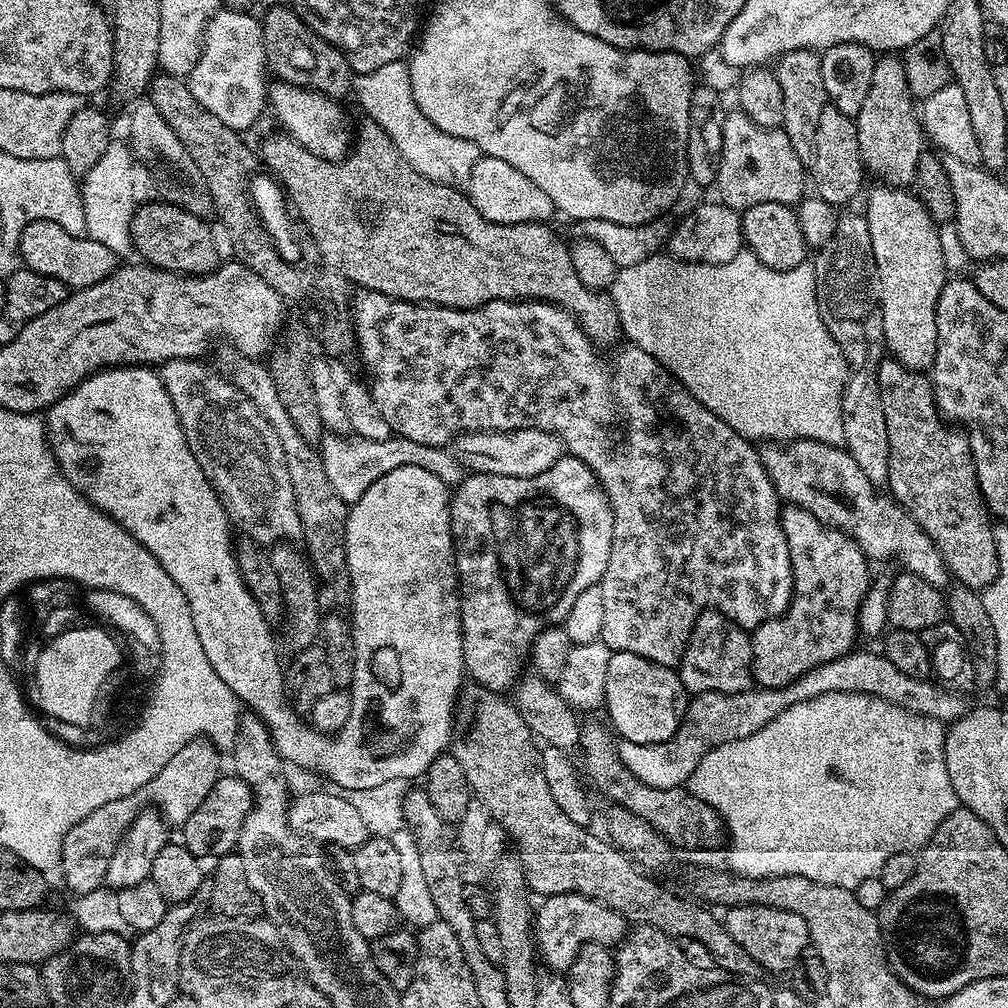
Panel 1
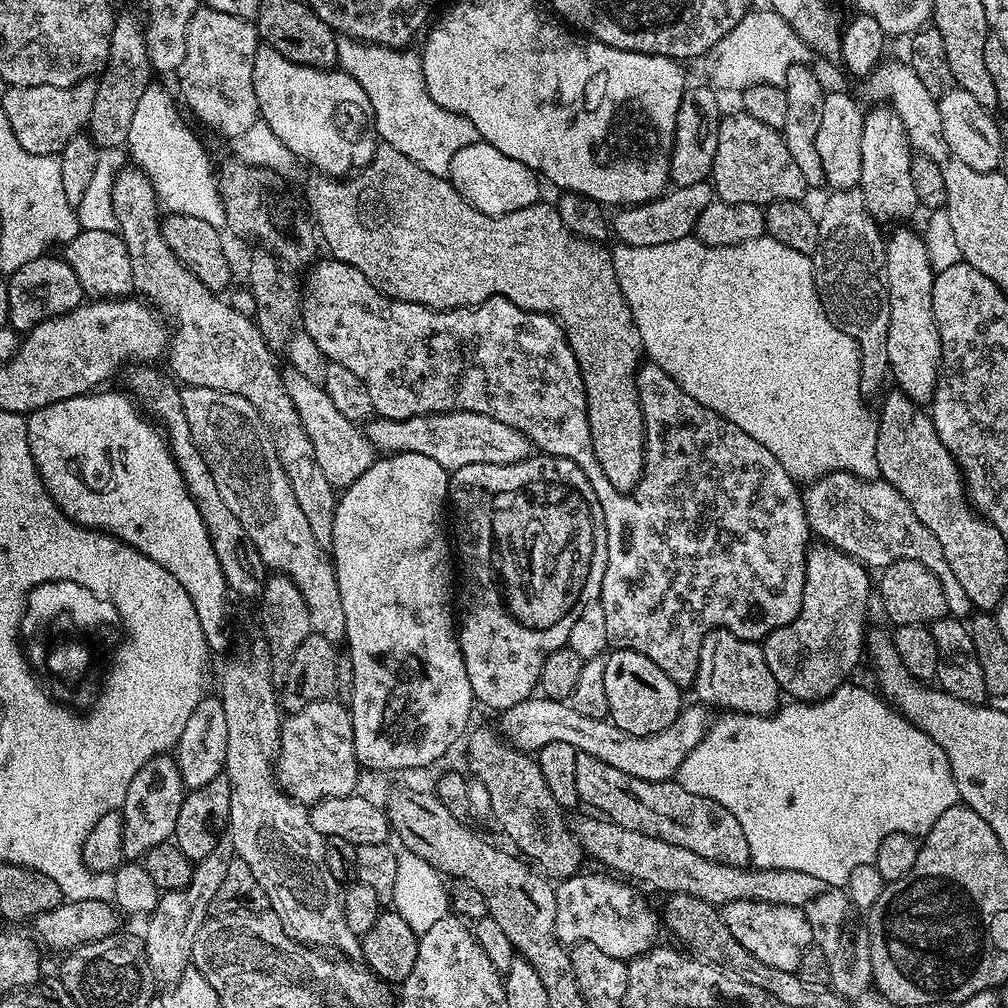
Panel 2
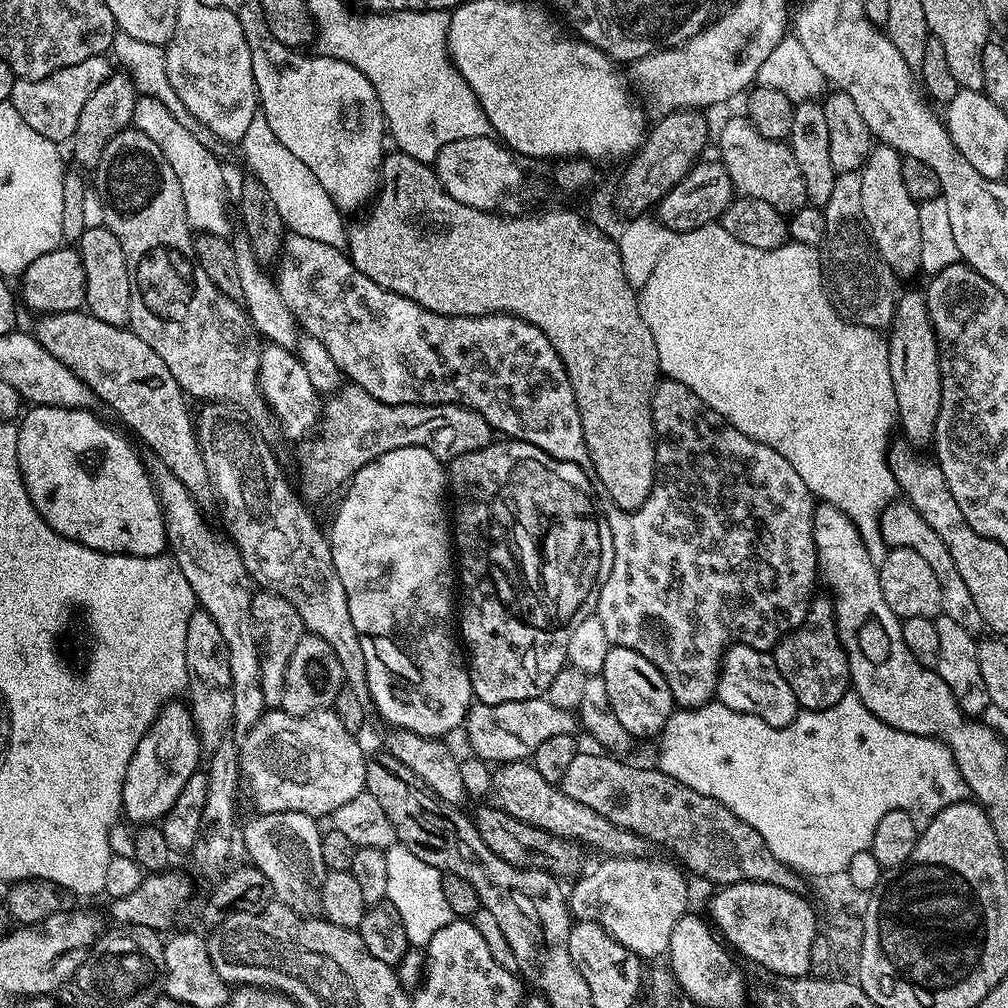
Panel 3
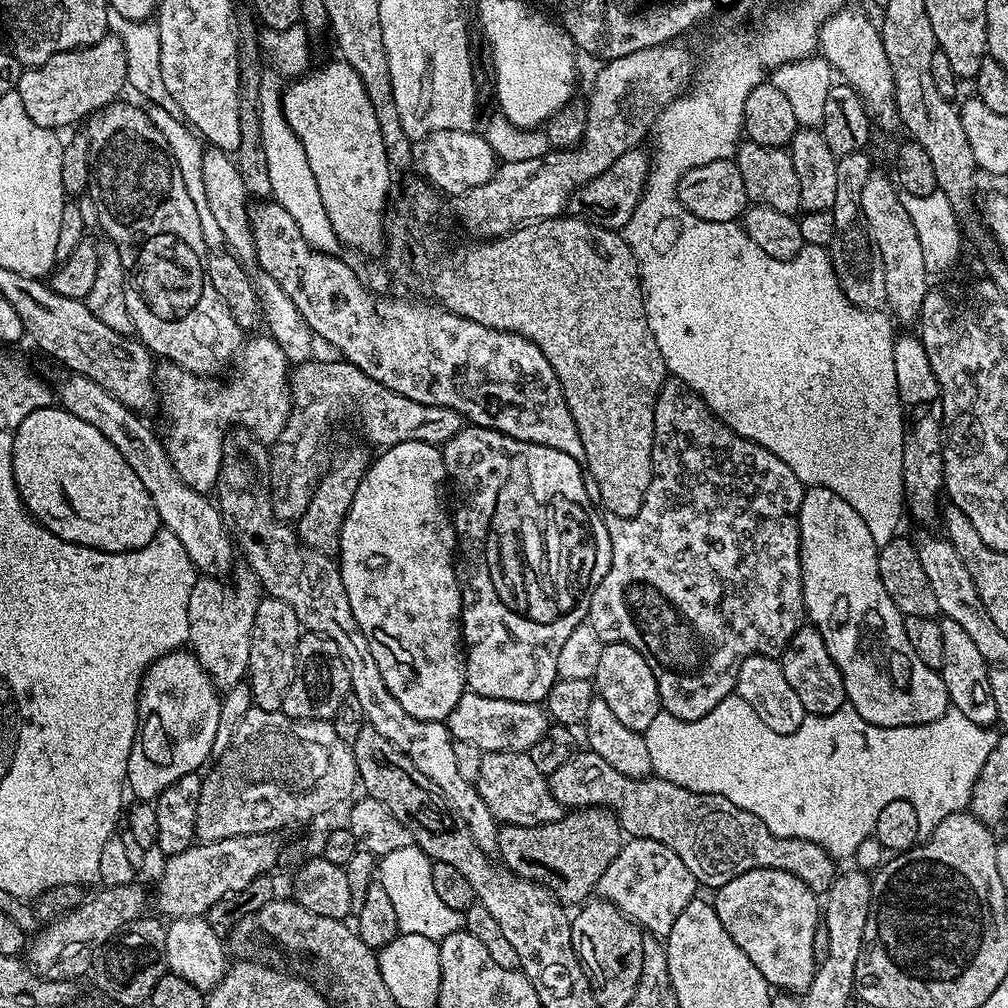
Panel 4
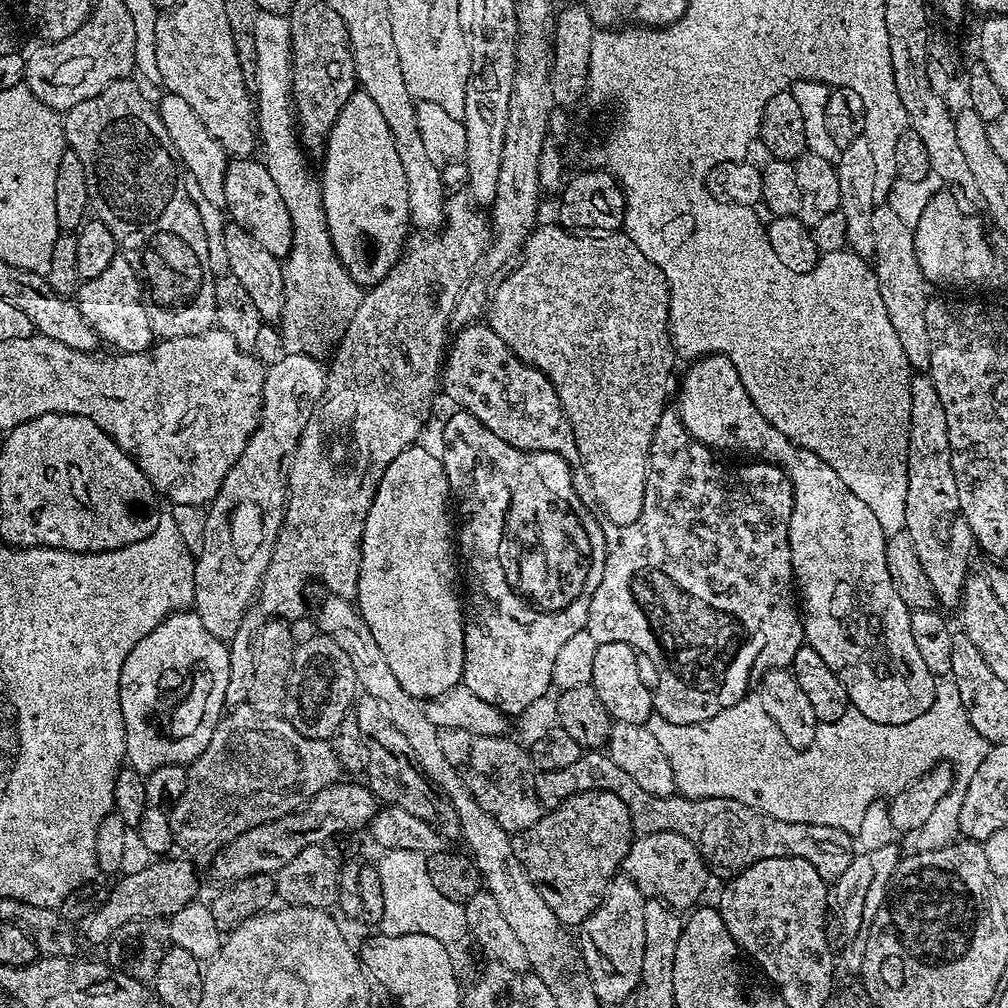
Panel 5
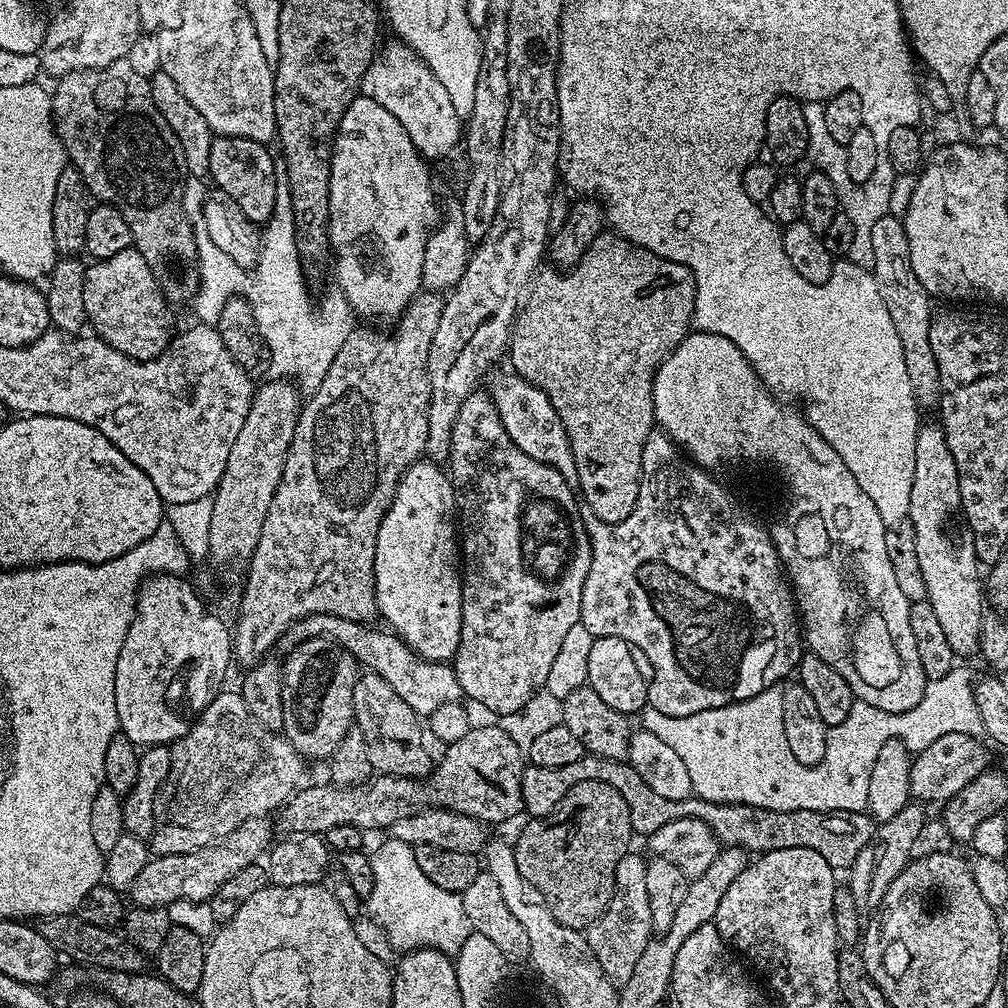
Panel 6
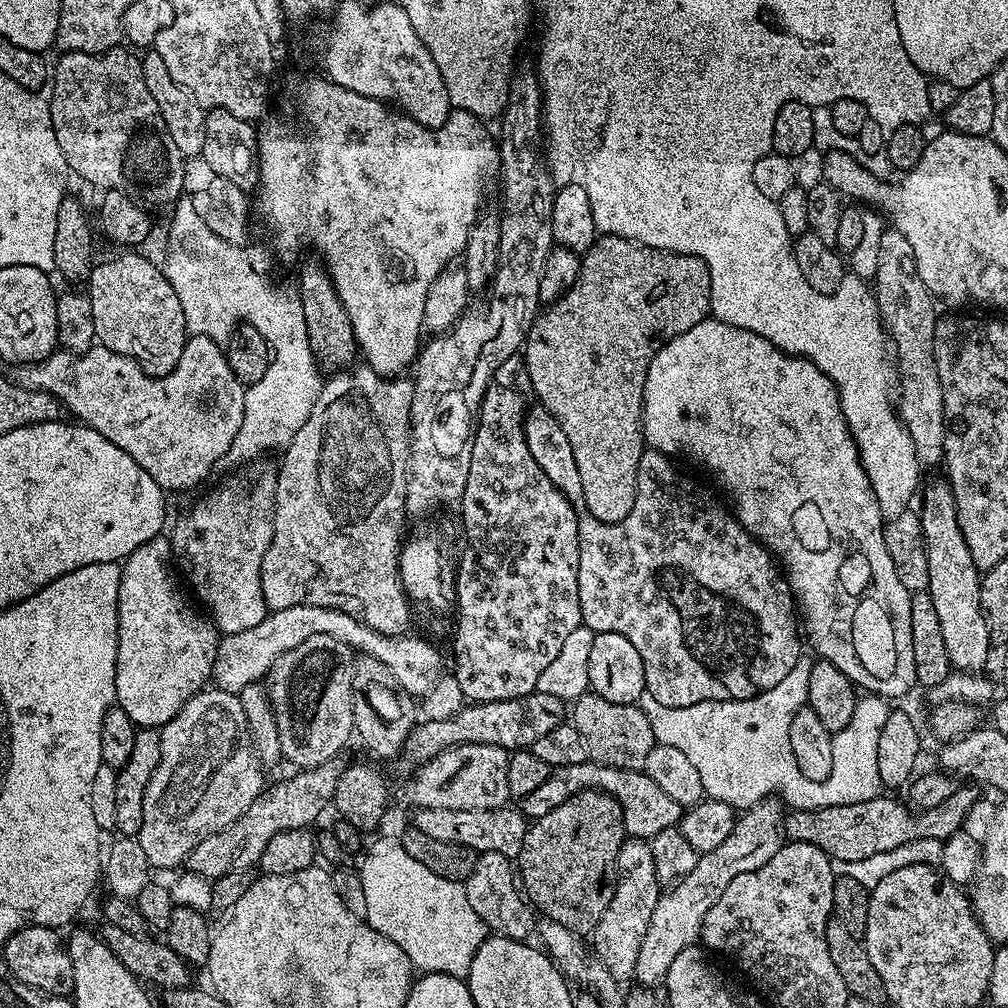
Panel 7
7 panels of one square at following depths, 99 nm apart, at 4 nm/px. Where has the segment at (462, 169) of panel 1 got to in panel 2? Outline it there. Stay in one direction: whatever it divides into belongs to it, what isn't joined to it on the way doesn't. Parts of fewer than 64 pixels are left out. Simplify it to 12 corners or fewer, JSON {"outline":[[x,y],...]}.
{"outline":[[337,39],[376,135],[447,177],[474,122],[430,98],[420,53]]}

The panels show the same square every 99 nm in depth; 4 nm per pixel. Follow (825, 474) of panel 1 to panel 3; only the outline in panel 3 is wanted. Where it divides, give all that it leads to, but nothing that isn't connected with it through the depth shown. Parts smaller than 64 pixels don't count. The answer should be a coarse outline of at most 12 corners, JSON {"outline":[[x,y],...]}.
{"outline":[[907,502],[880,516],[885,544],[922,554],[942,586],[943,615],[985,631],[946,542]]}

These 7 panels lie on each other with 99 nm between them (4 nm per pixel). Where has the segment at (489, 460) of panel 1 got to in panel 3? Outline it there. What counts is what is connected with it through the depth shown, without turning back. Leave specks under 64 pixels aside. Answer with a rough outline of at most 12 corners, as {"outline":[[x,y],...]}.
{"outline":[[341,387],[300,456],[308,502],[390,450],[441,462],[494,440],[459,404],[387,404]]}

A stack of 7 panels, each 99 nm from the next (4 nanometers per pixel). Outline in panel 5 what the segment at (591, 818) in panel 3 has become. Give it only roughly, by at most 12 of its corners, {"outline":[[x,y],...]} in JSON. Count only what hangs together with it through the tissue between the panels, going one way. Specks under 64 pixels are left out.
{"outline":[[473,739],[470,794],[509,834],[542,815],[532,754]]}

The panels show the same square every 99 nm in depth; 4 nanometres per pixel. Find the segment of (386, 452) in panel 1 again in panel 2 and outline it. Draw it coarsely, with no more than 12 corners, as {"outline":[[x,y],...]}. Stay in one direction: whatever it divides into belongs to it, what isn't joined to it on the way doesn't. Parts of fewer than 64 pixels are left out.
{"outline":[[296,368],[284,389],[314,442],[318,466],[343,490],[378,453],[317,381]]}

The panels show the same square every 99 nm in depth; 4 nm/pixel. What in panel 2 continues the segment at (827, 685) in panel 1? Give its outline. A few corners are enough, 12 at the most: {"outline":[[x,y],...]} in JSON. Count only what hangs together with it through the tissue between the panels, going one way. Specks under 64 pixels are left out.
{"outline":[[533,698],[499,713],[509,744],[570,742],[634,778],[673,779],[702,742],[692,702],[658,734],[626,734],[571,703]]}

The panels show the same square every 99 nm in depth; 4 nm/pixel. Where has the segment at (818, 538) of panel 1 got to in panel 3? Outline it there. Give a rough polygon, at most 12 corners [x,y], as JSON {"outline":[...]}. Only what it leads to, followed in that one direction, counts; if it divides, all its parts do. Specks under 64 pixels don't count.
{"outline":[[817,595],[774,649],[797,705],[850,692],[833,601]]}

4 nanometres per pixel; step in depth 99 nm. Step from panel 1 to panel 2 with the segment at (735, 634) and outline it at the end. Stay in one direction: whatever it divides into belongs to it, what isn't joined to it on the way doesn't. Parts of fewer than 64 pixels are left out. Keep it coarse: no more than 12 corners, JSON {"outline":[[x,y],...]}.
{"outline":[[724,628],[700,643],[695,699],[770,716],[763,647]]}

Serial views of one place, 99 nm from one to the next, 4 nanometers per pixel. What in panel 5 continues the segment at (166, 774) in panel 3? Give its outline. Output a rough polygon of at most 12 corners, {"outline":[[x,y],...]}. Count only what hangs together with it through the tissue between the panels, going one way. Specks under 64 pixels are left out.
{"outline":[[171,612],[126,654],[127,767],[187,766],[226,711],[229,645]]}

